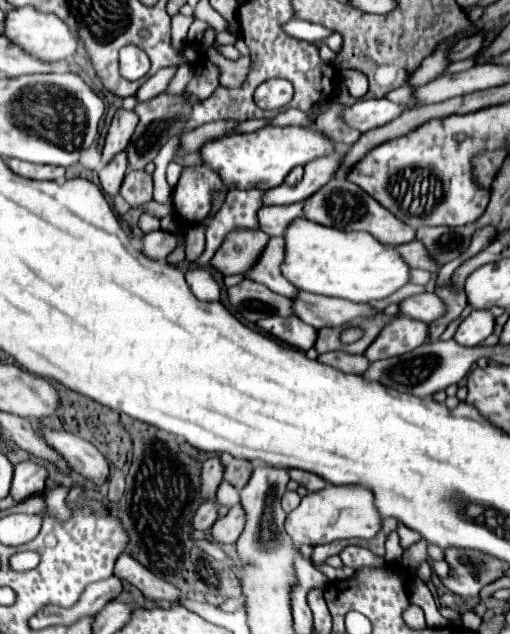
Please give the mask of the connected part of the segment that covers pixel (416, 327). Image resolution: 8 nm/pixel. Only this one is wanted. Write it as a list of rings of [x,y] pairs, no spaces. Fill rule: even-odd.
[[[396,317],[384,325],[374,343],[364,351],[372,361],[396,357],[420,347],[428,337],[428,325],[410,317]]]

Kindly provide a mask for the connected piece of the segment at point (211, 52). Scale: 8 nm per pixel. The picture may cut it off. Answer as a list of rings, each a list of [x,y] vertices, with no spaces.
[[[208,49],[208,59],[220,67],[222,87],[242,87],[244,85],[248,77],[248,69],[250,69],[250,57],[240,57],[238,61],[230,61],[230,59],[224,59],[216,49]]]

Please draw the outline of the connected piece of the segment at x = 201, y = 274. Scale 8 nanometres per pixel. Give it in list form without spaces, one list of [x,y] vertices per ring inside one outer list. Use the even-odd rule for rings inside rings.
[[[190,269],[188,273],[186,273],[186,283],[188,283],[188,287],[192,289],[192,293],[200,299],[200,301],[218,301],[218,297],[220,297],[220,287],[218,287],[218,283],[214,281],[214,277],[208,273],[208,271],[204,271],[204,269]]]

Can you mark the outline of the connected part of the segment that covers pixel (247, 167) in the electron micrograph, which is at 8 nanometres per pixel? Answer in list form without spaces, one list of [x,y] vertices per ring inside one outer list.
[[[264,127],[254,133],[232,133],[210,141],[200,149],[202,163],[216,171],[228,189],[272,189],[278,187],[284,177],[296,165],[306,165],[308,161],[330,155],[334,143],[316,129],[304,127]]]

